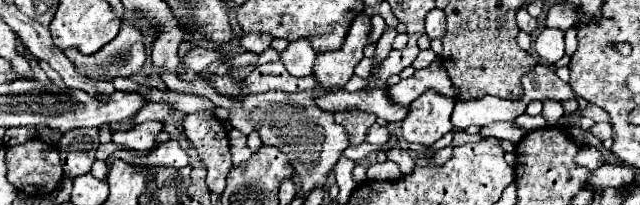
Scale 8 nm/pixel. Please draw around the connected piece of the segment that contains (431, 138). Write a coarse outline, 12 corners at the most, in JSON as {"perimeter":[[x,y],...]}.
{"perimeter":[[426,91],[410,103],[402,137],[432,145],[454,129],[454,99]]}

